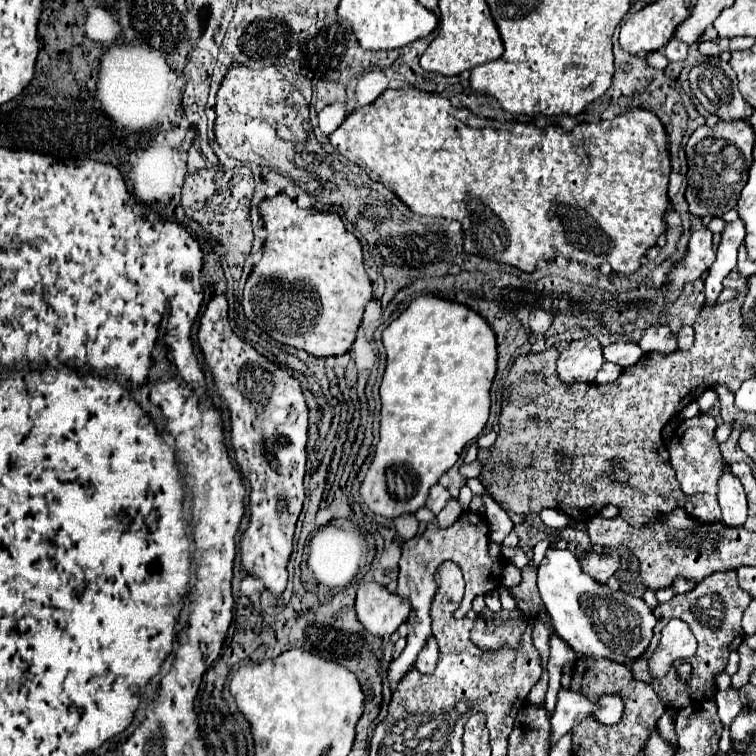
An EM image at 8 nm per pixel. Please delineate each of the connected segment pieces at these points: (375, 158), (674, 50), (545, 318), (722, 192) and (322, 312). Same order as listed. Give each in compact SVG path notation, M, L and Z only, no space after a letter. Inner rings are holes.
M386 89L374 103L354 109L346 121L330 135L330 143L358 167L362 167L370 179L380 181L388 189L392 189L414 213L420 215L434 215L434 217L450 217L462 223L464 231L464 249L468 253L514 265L522 271L534 271L538 261L552 261L554 257L562 255L566 259L590 263L594 267L602 265L604 261L612 265L616 273L632 275L640 267L640 259L646 255L650 247L656 245L656 239L662 231L666 231L664 211L668 207L668 175L670 175L670 159L666 151L666 131L660 119L646 109L632 109L626 111L612 121L598 121L598 123L578 123L574 129L562 129L560 125L548 123L546 127L538 127L536 123L502 123L498 119L480 119L466 107L454 107L450 99L434 93L426 93L422 89Z
M672 39L666 47L664 47L664 55L670 59L670 61L684 61L686 59L686 53L688 53L688 45L678 41L678 39Z
M534 309L530 313L530 331L532 333L546 333L548 327L552 325L552 319L554 319L552 313L548 313L544 309Z
M718 121L714 127L698 127L684 151L688 161L688 187L686 201L688 211L696 217L722 217L726 211L734 209L748 181L748 169L752 165L752 147L754 147L754 131L750 123L744 121Z
M286 193L264 199L260 213L268 235L262 259L244 287L246 317L272 339L316 357L348 353L364 307L372 299L372 283L364 267L360 241L346 231L338 213L300 209Z

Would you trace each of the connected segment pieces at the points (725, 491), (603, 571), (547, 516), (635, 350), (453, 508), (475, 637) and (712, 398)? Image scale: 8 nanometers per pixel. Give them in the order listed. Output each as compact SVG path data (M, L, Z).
M724 469L724 475L720 477L720 491L718 491L718 501L722 507L722 521L728 527L742 527L746 521L746 495L742 483L728 471Z
M604 551L604 553L588 553L582 561L582 569L592 575L596 581L606 583L608 577L612 577L620 563L622 563L622 555L620 551Z
M544 509L544 511L540 511L540 519L550 529L564 529L568 525L568 517L562 511L556 511L556 509Z
M612 343L604 347L604 359L610 363L616 363L620 367L630 367L636 365L638 359L644 355L636 343Z
M452 498L448 504L442 509L442 511L437 515L438 525L442 528L449 527L455 522L458 517L462 514L462 508L458 503L458 498Z
M482 609L474 621L474 627L472 627L472 643L476 643L476 647L480 647L482 651L498 651L500 647L508 647L508 649L516 649L520 647L520 637L526 629L526 621L524 617L520 615L518 609L514 611L498 611L498 613L492 613L490 609Z
M707 389L698 399L696 399L696 402L698 403L700 407L700 411L702 413L705 413L716 403L716 393L712 391L712 389Z

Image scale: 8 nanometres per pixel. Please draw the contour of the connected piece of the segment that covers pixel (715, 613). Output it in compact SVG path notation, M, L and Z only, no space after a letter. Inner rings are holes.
M736 571L712 573L706 579L702 579L692 593L676 595L668 603L660 603L654 609L654 615L658 617L656 631L654 631L654 639L652 639L648 651L630 665L630 669L634 671L634 677L638 681L650 683L654 687L654 691L660 695L660 699L668 707L676 707L678 709L680 705L690 705L690 703L698 703L698 701L706 699L708 697L708 689L706 687L714 683L714 675L716 673L724 671L730 651L736 647L736 641L744 637L742 627L740 627L740 621L742 621L742 613L748 607L748 603L750 603L750 595L744 589L740 589L738 579L736 579ZM672 617L678 617L678 619L686 621L688 627L692 629L694 637L698 639L696 657L690 661L690 665L692 665L692 683L688 687L682 685L682 683L678 683L676 677L672 677L672 675L666 675L666 677L658 679L658 677L652 677L650 671L648 671L648 659L650 659L652 651L658 647L658 643L660 643L660 631L664 629L664 625Z

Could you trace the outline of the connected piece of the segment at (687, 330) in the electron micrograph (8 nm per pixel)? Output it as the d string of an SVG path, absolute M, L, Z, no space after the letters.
M686 325L678 333L678 349L686 351L686 349L692 347L692 343L694 343L694 329L690 325Z

